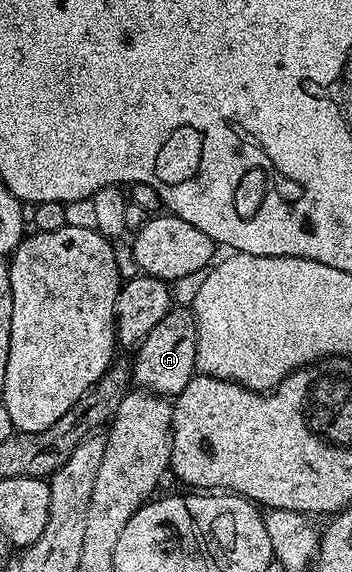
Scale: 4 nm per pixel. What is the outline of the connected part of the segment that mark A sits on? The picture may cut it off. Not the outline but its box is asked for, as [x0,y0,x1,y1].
[132,306,196,397]

